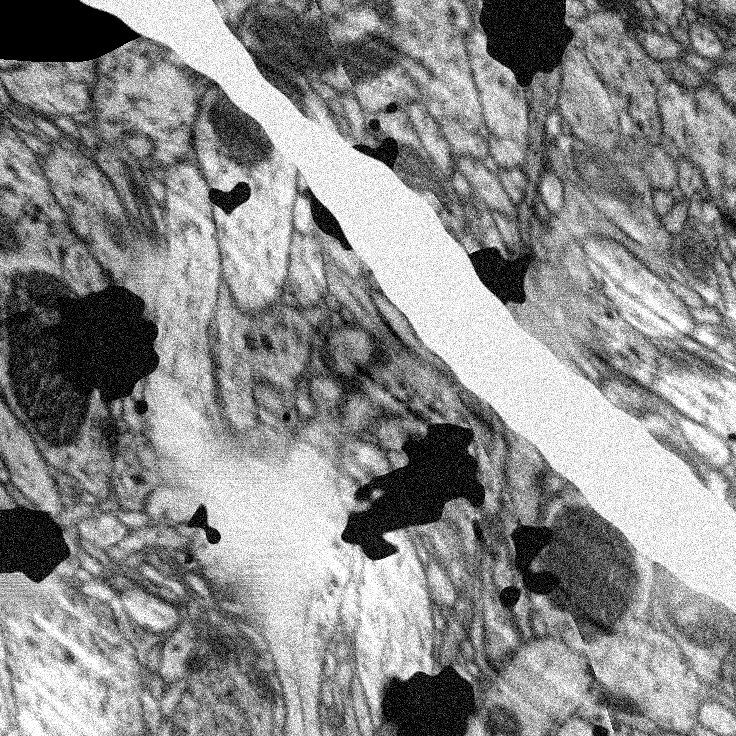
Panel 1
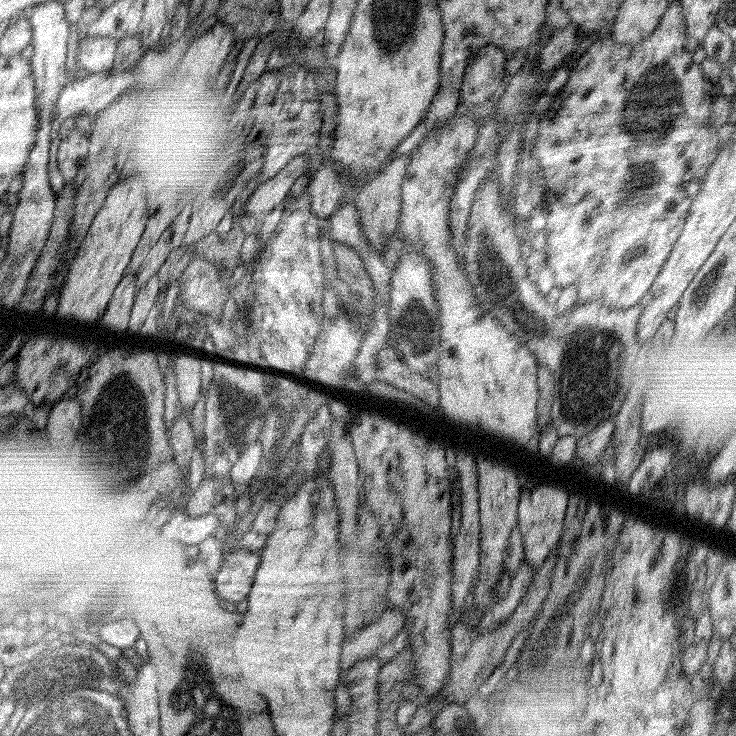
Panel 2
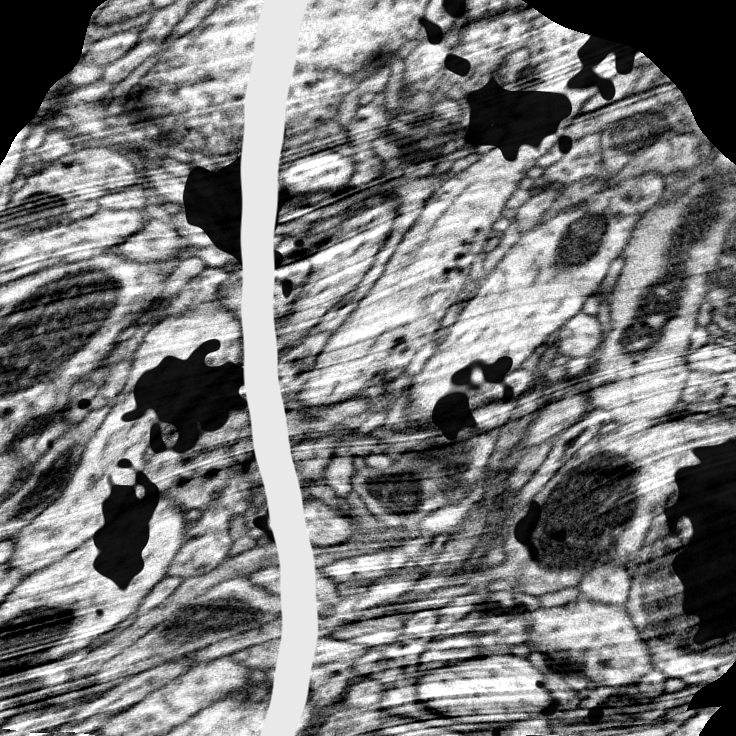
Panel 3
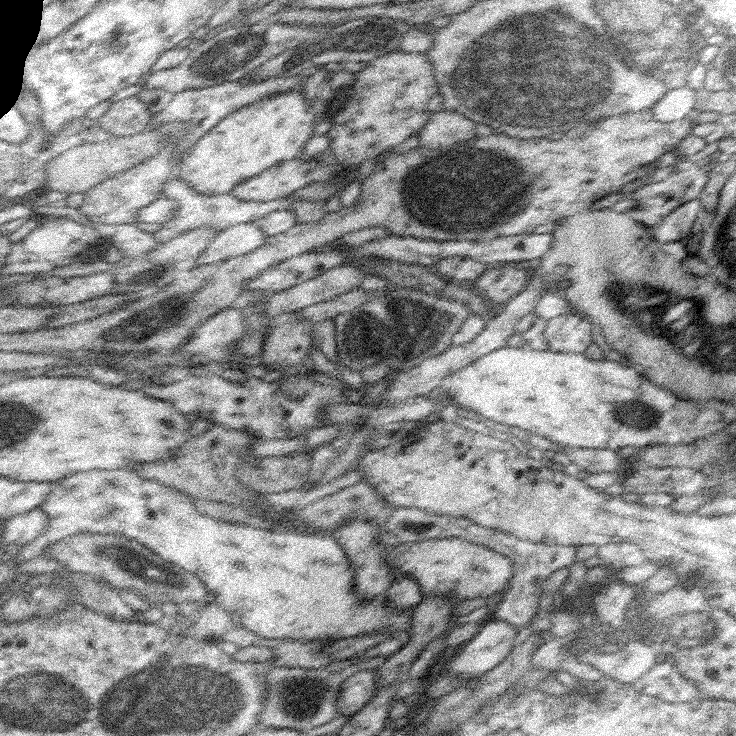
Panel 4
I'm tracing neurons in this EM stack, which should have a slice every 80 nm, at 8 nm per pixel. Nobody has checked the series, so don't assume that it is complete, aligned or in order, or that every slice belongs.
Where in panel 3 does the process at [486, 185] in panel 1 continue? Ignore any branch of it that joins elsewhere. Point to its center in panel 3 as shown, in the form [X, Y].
[267, 655]

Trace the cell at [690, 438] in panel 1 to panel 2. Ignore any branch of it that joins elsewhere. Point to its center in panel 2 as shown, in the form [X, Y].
[65, 425]

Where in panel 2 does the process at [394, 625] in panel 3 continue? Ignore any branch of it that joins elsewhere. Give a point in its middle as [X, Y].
[153, 261]

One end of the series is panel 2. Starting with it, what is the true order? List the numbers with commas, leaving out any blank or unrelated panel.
2, 4, 3, 1

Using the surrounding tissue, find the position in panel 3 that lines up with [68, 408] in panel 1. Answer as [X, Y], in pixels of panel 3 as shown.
[98, 302]

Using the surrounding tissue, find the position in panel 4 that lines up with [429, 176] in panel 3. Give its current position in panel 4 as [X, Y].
[551, 565]

